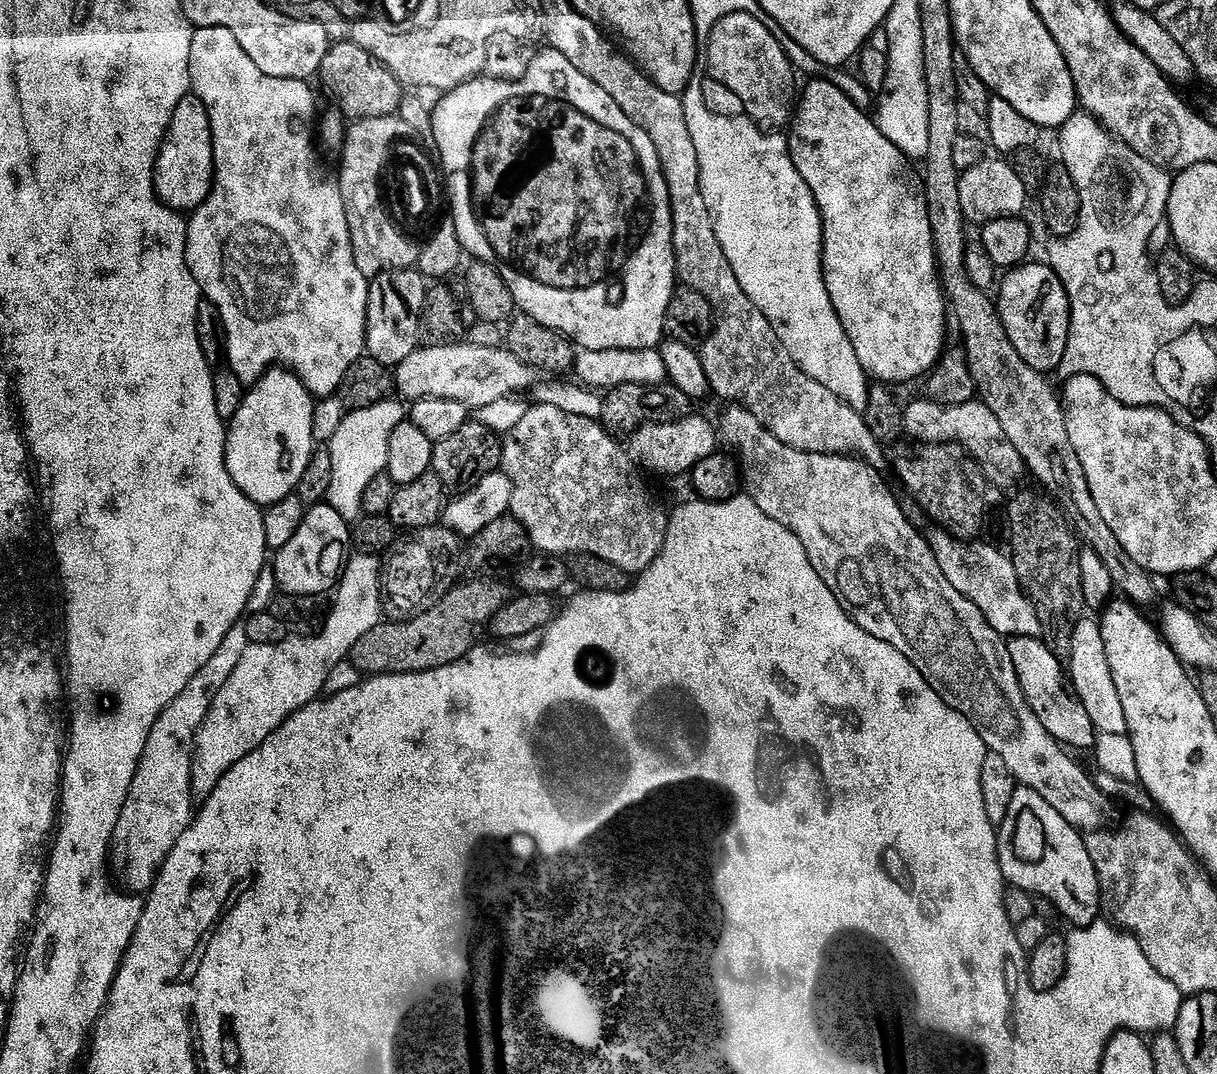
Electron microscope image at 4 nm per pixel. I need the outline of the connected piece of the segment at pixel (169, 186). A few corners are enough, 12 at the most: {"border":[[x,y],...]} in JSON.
{"border":[[178,114],[156,163],[156,189],[176,206],[220,187],[218,122]]}

